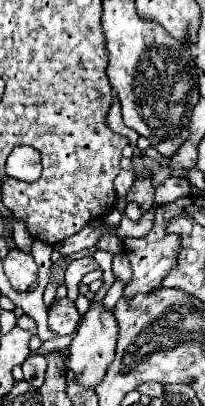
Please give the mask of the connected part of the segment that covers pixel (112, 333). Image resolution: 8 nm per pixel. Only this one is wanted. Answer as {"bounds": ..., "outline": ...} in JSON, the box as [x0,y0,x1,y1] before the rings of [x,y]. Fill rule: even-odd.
{"bounds":[70,302,118,388],"outline":[[[90,302],[88,312],[84,314],[76,336],[70,344],[70,370],[74,372],[76,380],[82,380],[88,388],[94,388],[102,376],[106,374],[106,368],[110,360],[114,360],[114,350],[116,350],[116,338],[118,338],[118,320],[112,310],[106,310],[102,302]]]}

